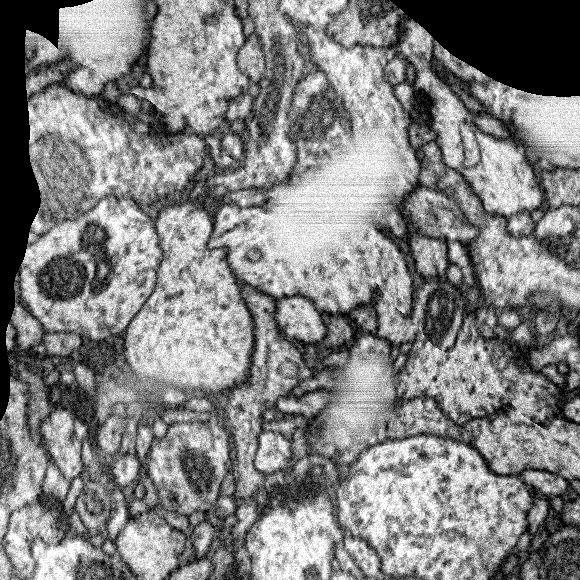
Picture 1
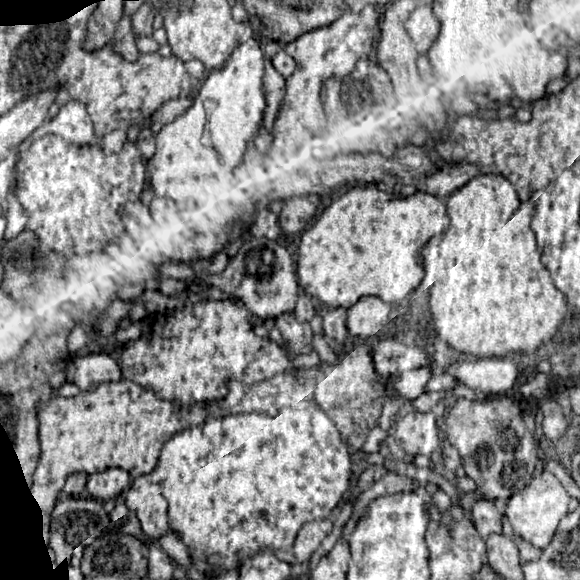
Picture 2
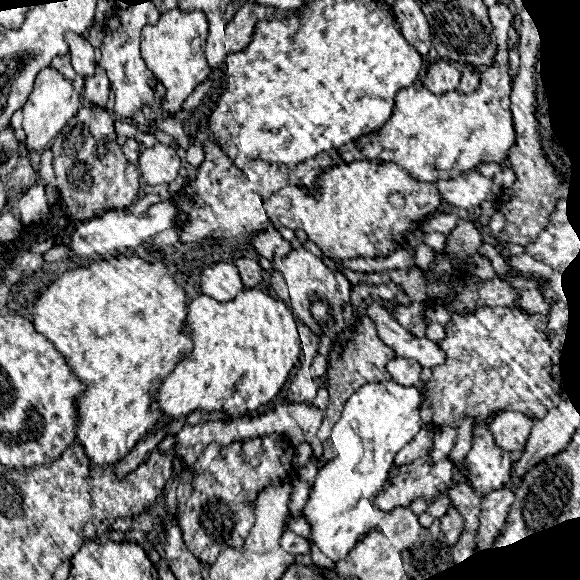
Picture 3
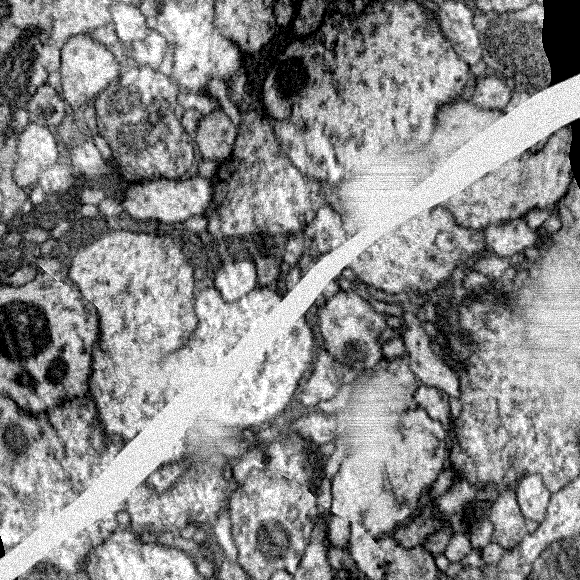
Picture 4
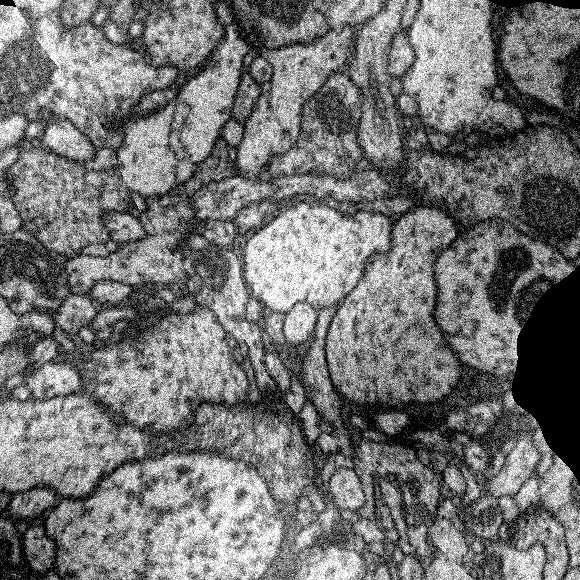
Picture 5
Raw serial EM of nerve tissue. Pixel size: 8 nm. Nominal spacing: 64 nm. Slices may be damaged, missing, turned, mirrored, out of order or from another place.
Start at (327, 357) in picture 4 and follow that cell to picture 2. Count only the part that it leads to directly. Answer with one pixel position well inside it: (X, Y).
(295, 213)

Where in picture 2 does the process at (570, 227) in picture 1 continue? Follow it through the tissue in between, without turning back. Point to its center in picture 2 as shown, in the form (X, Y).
(137, 218)

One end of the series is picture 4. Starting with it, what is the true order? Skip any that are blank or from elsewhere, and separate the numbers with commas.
4, 3, 2, 5, 1

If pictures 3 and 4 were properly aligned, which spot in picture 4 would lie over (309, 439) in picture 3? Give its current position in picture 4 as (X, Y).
(328, 442)

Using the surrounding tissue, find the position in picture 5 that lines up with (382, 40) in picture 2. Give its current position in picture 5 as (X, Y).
(357, 58)

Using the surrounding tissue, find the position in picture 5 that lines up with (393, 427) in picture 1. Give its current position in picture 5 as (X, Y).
(235, 447)

